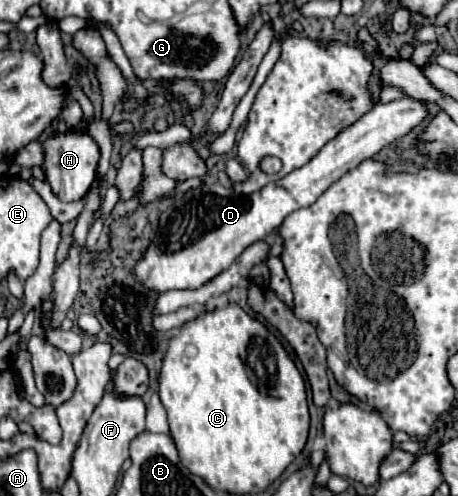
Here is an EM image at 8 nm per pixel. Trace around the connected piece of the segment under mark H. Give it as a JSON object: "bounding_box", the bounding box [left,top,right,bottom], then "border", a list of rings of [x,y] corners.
{"bounding_box":[45,132,99,202],"border":[[[69,132],[69,134],[57,134],[49,140],[45,140],[45,174],[47,182],[51,184],[55,196],[63,202],[77,202],[81,200],[91,184],[97,178],[97,164],[99,164],[99,146],[95,140],[85,132]]]}

